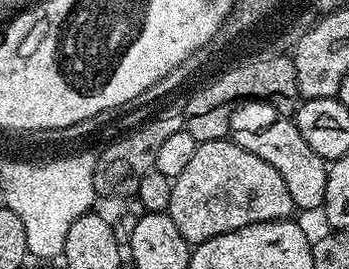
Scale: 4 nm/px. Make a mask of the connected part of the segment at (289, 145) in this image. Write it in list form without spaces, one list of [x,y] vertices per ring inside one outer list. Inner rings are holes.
[[[274,118],[271,124],[264,125],[259,132],[254,128],[242,128],[238,133],[233,133],[232,139],[244,150],[252,150],[252,154],[264,158],[272,170],[279,172],[280,178],[284,178],[284,186],[288,186],[288,194],[292,194],[295,209],[302,211],[303,208],[306,212],[313,208],[314,211],[321,209],[328,164],[320,154],[316,154],[316,150],[312,150],[312,146],[308,146],[308,142],[304,142],[293,119]]]

